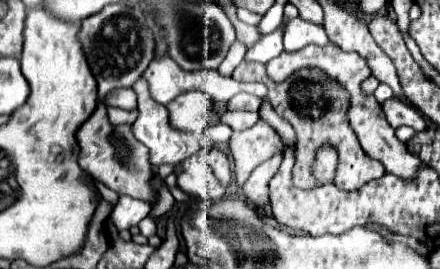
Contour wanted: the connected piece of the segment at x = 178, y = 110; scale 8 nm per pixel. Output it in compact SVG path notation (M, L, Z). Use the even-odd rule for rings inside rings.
M198 90L180 94L180 98L172 100L166 108L170 114L170 124L176 130L186 130L194 134L202 134L214 116L212 100L208 98L208 94Z

